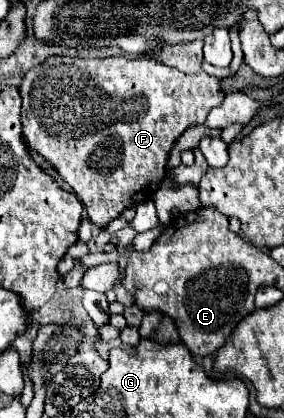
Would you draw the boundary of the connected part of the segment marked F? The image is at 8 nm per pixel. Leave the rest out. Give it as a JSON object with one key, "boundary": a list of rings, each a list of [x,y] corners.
{"boundary":[[[50,56],[26,72],[20,94],[24,140],[60,172],[98,228],[104,228],[126,208],[154,196],[166,174],[166,158],[172,144],[188,126],[204,124],[208,110],[222,104],[226,98],[222,92],[222,78],[208,76],[204,70],[184,74],[154,60],[126,60],[124,56]]]}

